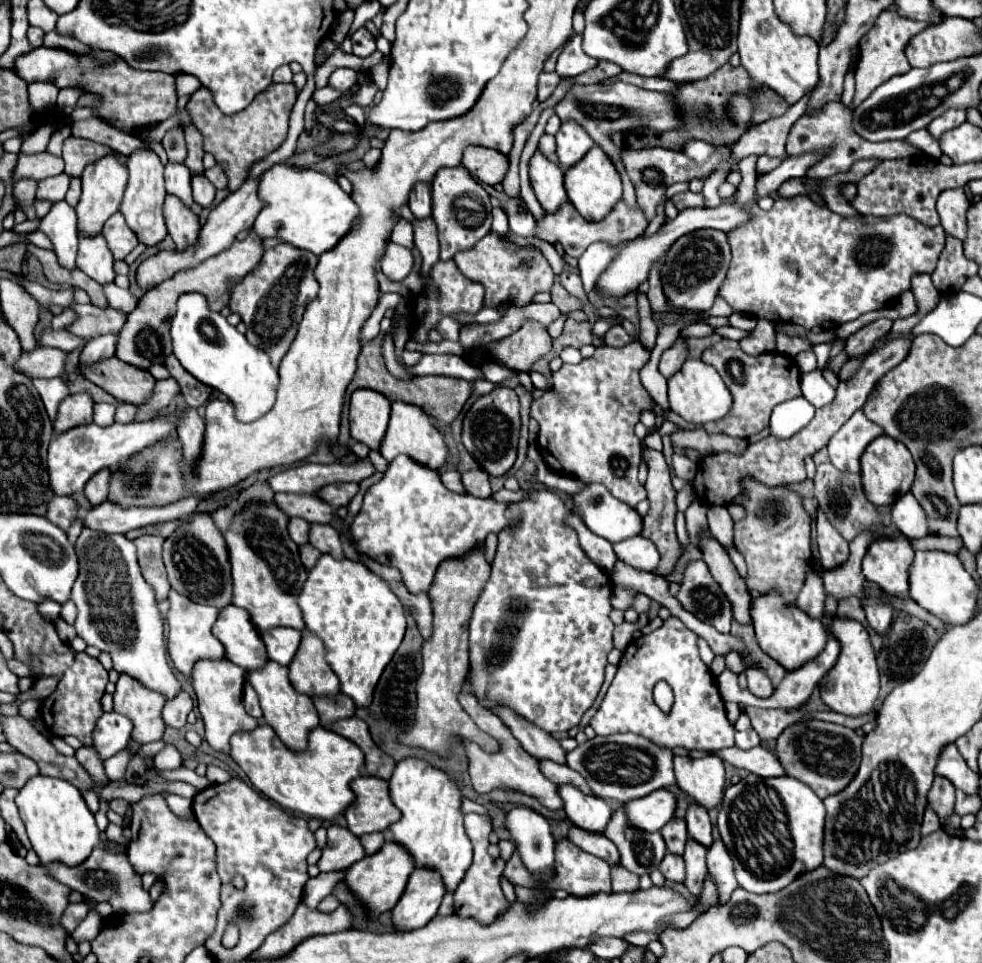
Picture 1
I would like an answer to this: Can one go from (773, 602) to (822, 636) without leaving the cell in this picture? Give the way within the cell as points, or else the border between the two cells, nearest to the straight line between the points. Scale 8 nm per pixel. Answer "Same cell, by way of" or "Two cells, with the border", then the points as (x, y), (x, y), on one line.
Same cell, by way of (793, 633), (806, 628)

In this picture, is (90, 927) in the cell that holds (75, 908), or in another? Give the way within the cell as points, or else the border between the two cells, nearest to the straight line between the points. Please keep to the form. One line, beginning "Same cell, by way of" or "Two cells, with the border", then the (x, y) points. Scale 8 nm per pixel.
Two cells, with the border (70, 935), (76, 930), (76, 927), (78, 927), (78, 925), (85, 919), (85, 916), (87, 916), (87, 914), (91, 910)

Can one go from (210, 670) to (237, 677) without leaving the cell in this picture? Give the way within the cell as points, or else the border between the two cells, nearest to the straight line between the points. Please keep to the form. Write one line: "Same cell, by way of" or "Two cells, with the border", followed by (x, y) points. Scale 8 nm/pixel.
Same cell, by way of (223, 675)

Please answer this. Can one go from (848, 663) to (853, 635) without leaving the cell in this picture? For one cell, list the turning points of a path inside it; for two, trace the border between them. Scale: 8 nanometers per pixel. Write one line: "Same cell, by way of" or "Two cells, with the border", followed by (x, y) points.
Same cell, by way of (853, 649)

